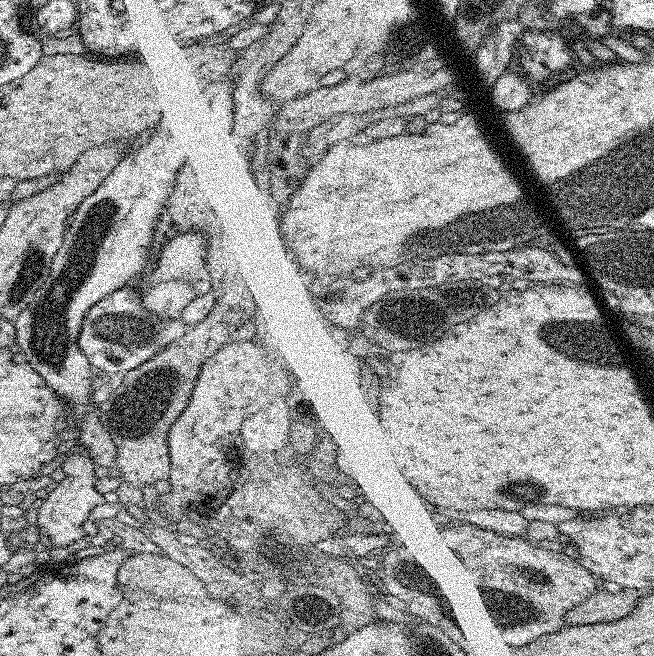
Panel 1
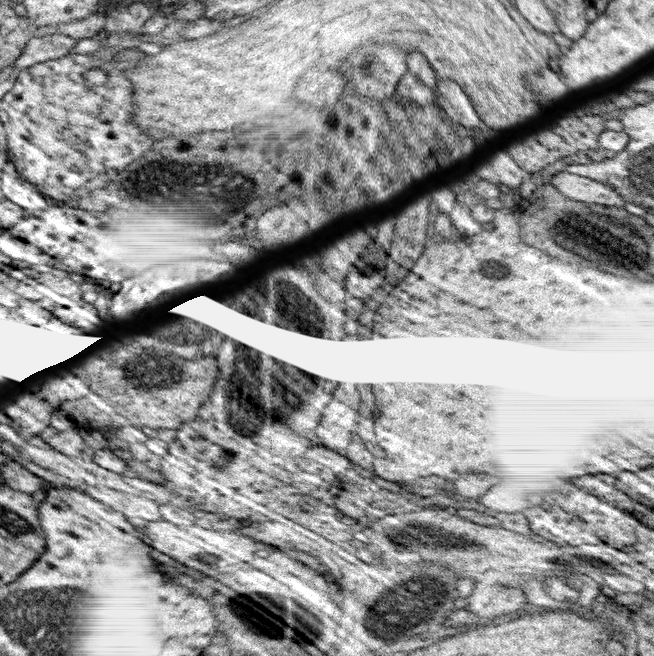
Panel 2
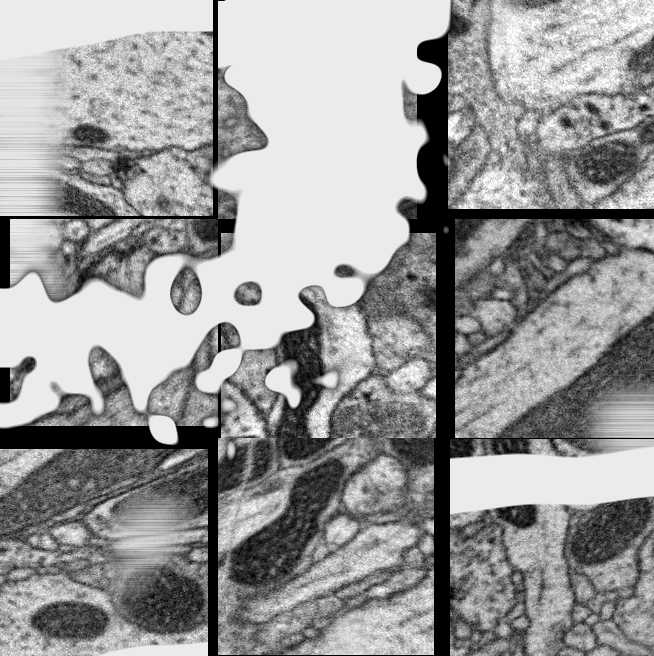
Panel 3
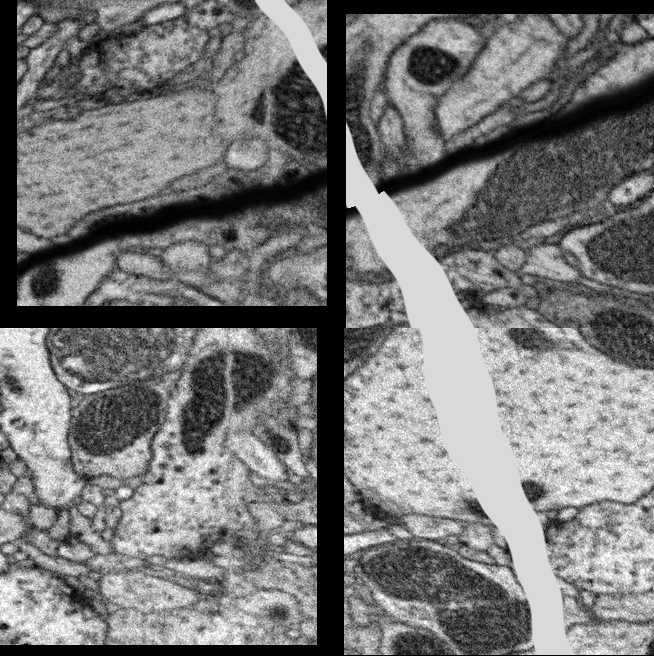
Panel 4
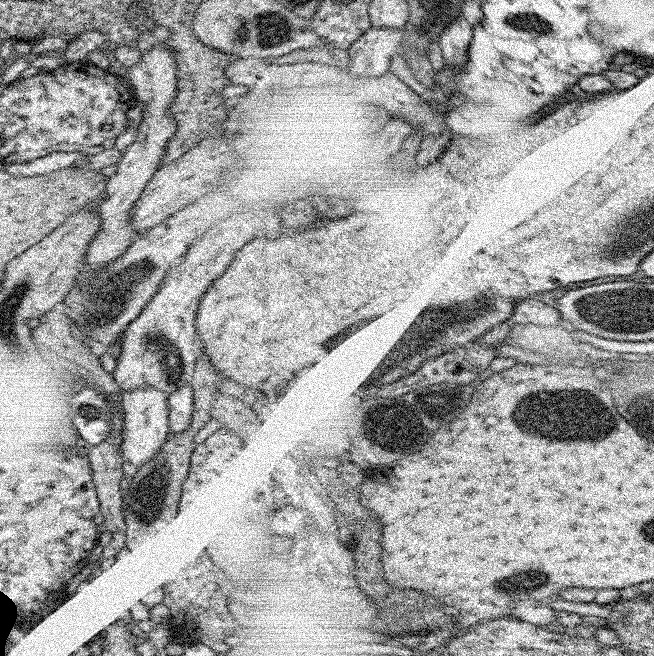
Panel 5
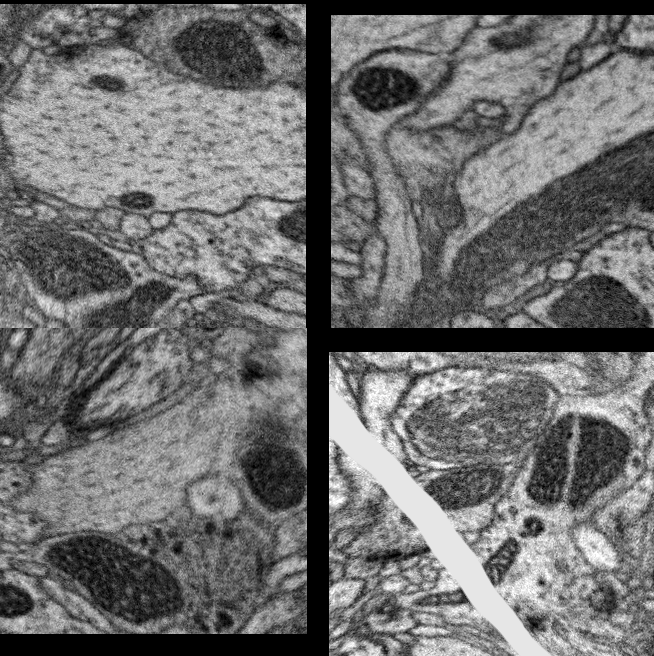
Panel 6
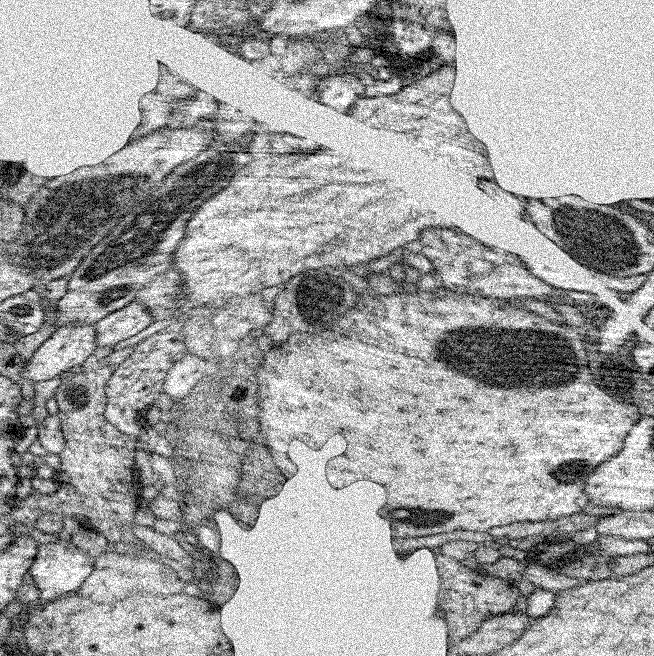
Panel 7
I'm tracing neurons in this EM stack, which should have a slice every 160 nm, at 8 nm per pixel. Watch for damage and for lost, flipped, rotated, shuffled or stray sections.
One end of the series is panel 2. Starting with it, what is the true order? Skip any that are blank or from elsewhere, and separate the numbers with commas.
2, 6, 4, 3, 1, 5, 7

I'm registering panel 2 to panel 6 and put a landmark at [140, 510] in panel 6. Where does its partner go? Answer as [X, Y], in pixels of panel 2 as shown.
[222, 114]

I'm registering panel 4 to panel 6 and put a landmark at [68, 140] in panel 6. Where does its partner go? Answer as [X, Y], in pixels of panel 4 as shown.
[414, 428]

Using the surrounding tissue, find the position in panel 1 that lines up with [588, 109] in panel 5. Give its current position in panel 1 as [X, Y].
[620, 93]

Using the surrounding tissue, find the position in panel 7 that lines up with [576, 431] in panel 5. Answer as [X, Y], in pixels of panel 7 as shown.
[522, 370]

